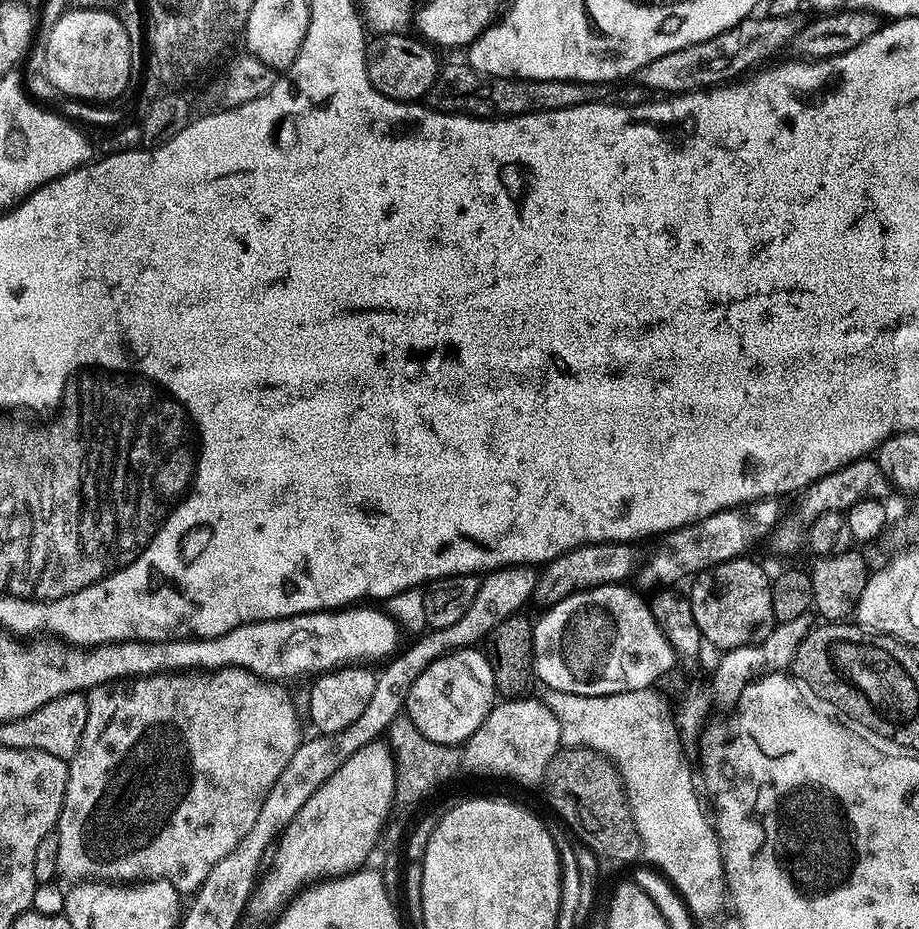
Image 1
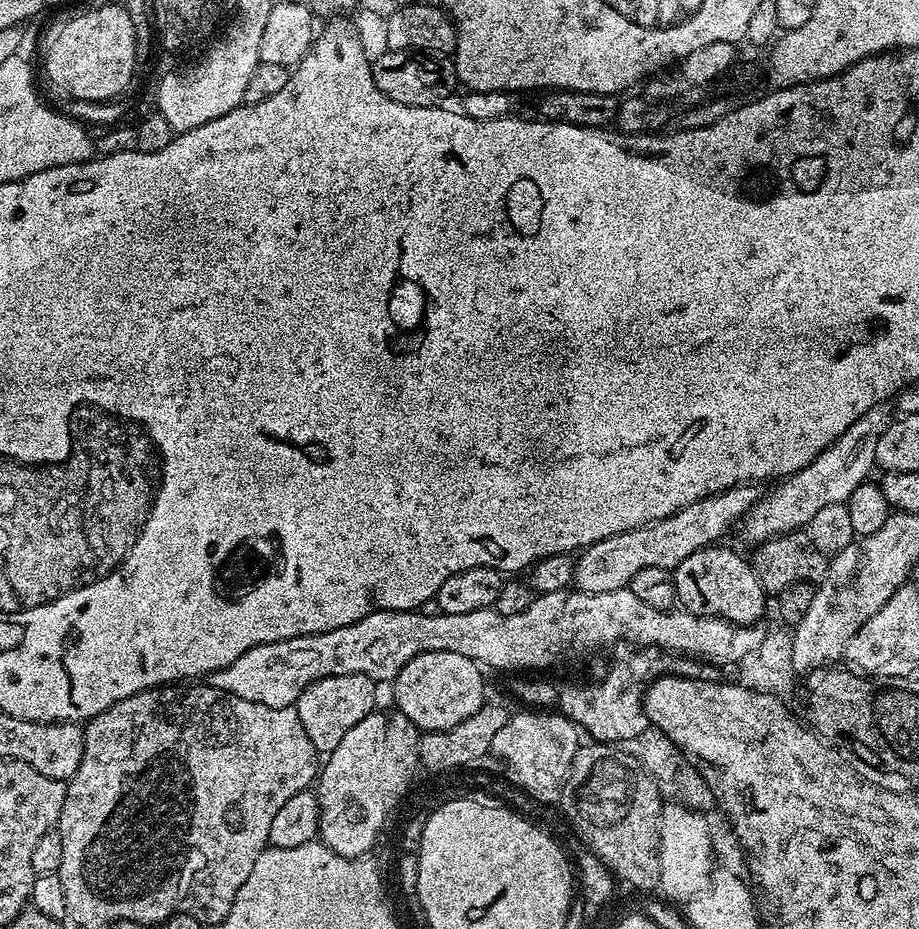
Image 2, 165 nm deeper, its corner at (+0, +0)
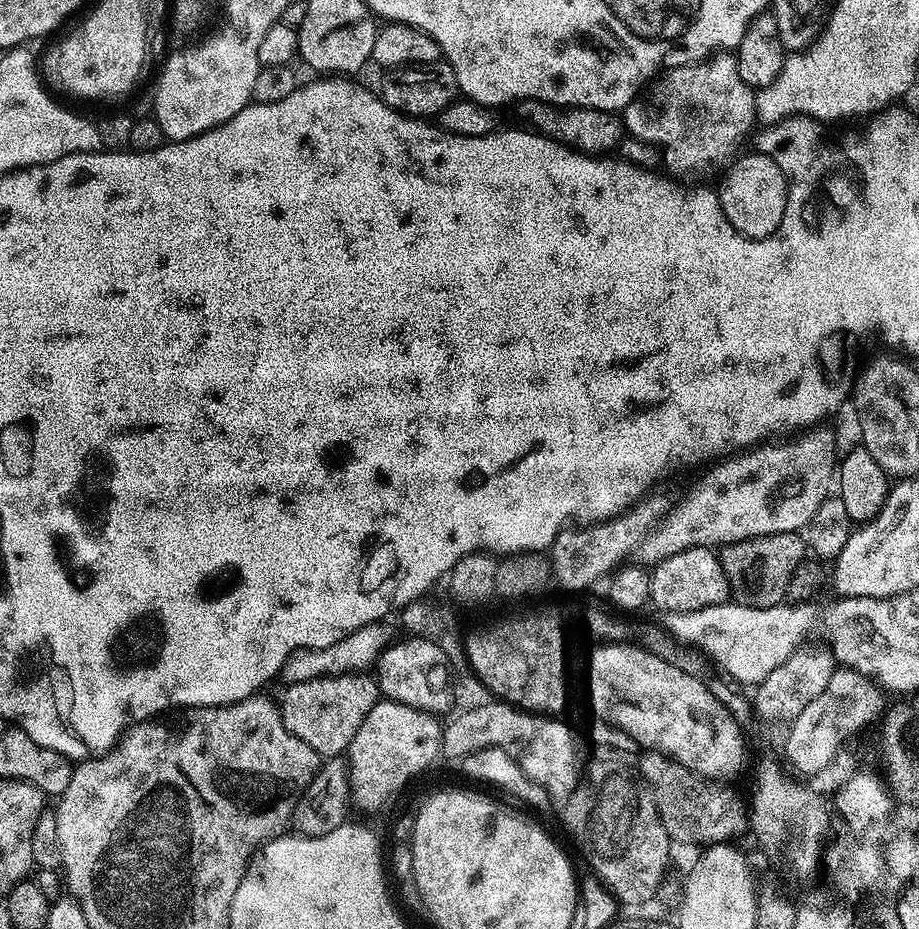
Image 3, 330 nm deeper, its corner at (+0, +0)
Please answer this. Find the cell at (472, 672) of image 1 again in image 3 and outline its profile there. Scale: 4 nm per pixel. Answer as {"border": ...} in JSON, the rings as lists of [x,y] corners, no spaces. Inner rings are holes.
{"border":[[[409,635],[406,640],[389,643],[374,665],[374,679],[389,700],[396,700],[421,712],[441,714],[452,707],[449,665],[446,654],[434,640]]]}

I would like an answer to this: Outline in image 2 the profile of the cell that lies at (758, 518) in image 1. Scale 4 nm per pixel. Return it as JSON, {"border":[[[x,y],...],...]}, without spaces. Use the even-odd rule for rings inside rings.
{"border":[[[886,402],[872,406],[830,447],[820,452],[814,462],[810,462],[810,466],[785,477],[778,485],[771,487],[774,489],[769,493],[761,495],[756,505],[742,518],[740,527],[742,526],[745,538],[758,546],[782,533],[807,527],[810,519],[825,506],[847,503],[850,494],[871,477],[869,474],[877,465],[879,439],[893,425],[899,414],[896,407],[890,410]]]}

